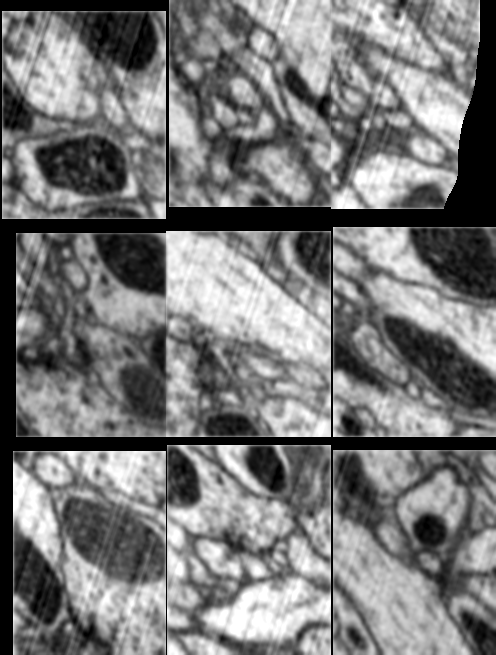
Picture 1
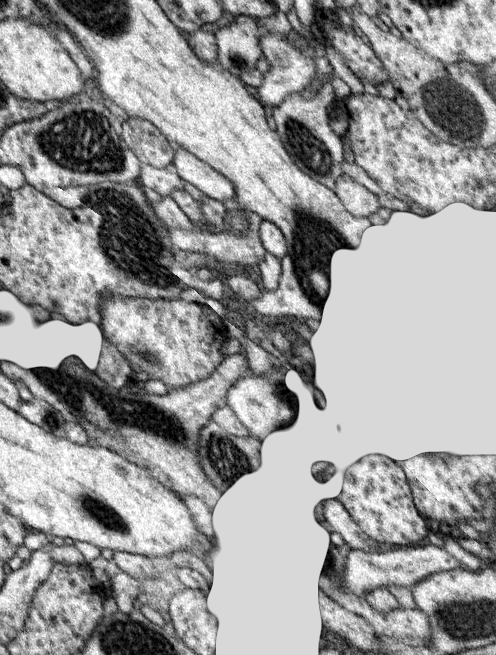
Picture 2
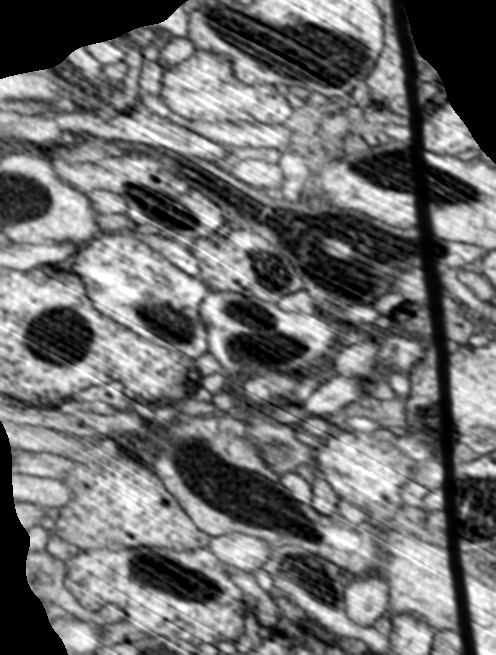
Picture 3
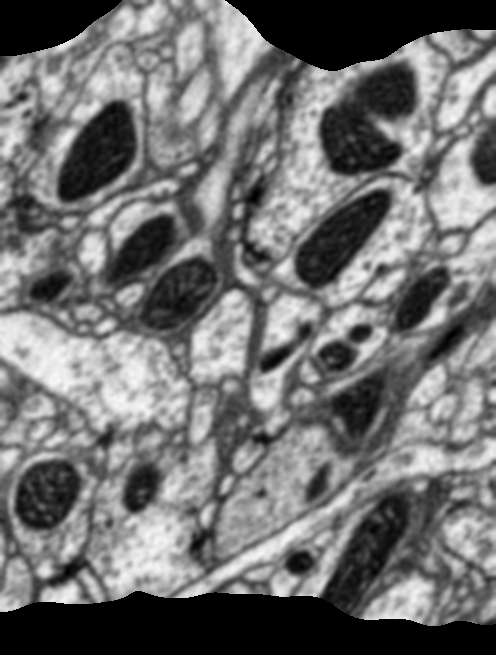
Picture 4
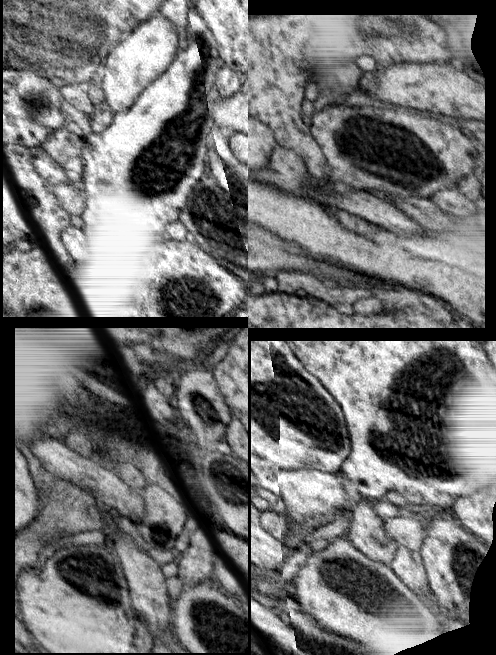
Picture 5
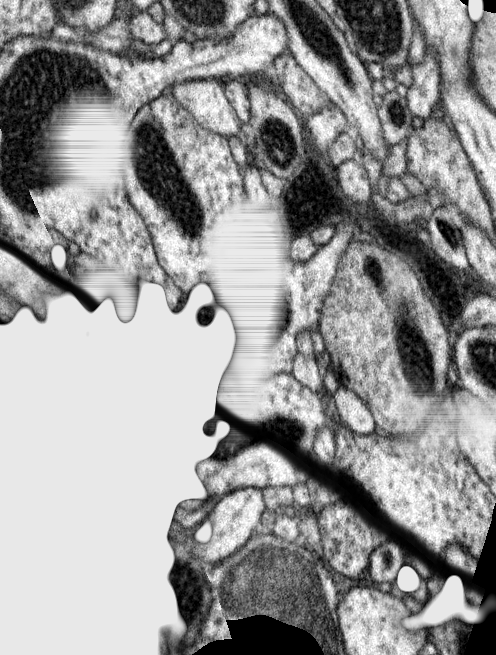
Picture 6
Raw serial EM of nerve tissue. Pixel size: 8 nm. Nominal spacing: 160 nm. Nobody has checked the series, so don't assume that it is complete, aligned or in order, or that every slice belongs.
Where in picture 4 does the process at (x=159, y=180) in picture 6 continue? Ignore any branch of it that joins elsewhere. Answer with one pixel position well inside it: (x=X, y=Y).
(x=382, y=224)

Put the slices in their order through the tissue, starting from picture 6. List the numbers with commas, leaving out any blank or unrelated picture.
6, 5, 4, 3, 2, 1

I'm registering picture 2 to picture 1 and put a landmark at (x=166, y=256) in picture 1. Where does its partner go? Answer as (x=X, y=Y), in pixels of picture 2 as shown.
(x=60, y=483)

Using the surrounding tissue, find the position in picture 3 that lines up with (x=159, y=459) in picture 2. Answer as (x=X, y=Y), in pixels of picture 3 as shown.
(x=339, y=242)

